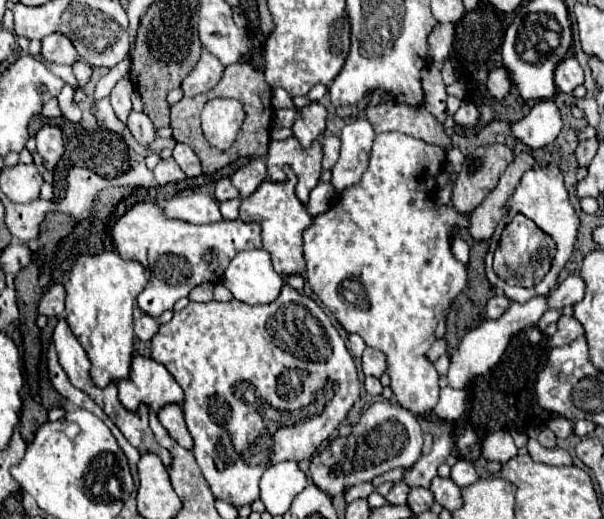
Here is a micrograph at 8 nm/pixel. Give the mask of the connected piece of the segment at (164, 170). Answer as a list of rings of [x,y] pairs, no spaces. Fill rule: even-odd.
[[[167,158],[167,160],[159,160],[159,164],[155,166],[153,170],[155,174],[155,180],[163,186],[163,184],[169,184],[169,182],[179,182],[179,180],[185,180],[185,172],[179,168],[179,164],[173,160],[173,158]]]

